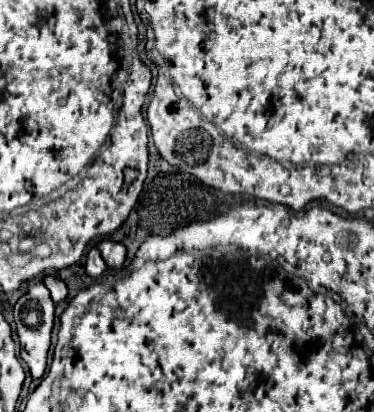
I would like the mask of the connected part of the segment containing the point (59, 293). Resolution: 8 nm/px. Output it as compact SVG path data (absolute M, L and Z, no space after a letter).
M46 275L46 277L44 277L44 285L48 287L48 291L50 291L50 295L52 295L54 303L58 303L58 301L66 299L68 289L66 289L66 285L64 285L64 281L62 281L62 279L52 277L52 275Z

